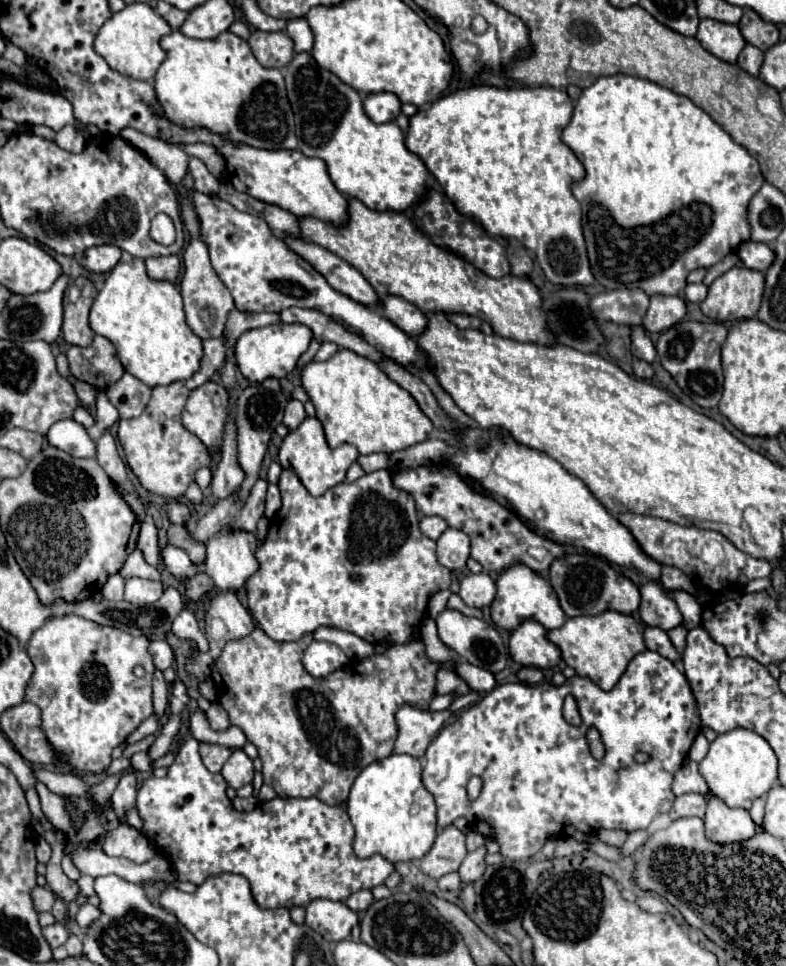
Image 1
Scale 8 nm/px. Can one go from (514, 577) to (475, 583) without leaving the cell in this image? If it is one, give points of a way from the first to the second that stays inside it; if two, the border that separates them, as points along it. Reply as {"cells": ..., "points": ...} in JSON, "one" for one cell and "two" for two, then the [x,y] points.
{"cells":"two","points":[[487,609],[492,605],[492,602],[494,601],[494,598],[497,594],[495,578]]}

